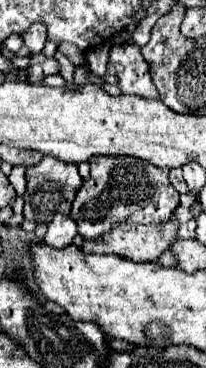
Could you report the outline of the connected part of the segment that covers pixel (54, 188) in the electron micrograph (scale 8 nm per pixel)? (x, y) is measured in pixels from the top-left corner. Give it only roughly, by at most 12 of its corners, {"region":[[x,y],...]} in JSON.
{"region":[[43,156],[27,170],[25,220],[69,214],[83,178]]}

